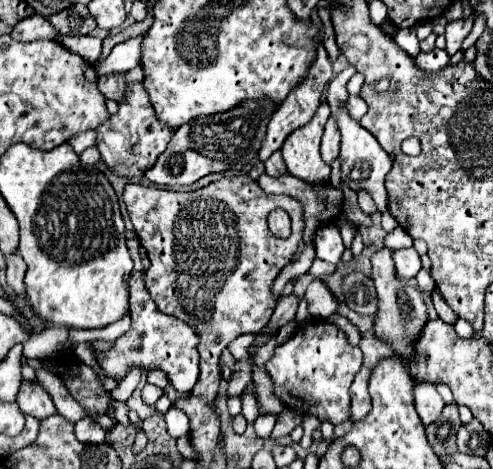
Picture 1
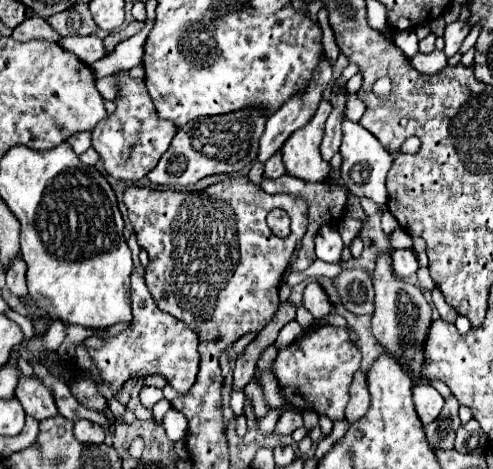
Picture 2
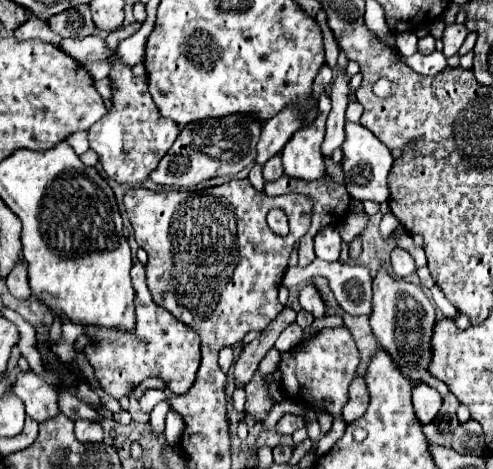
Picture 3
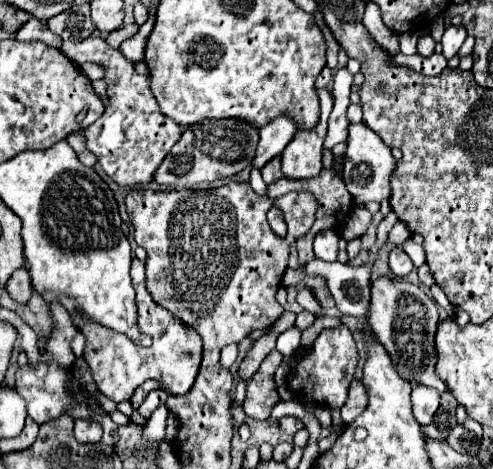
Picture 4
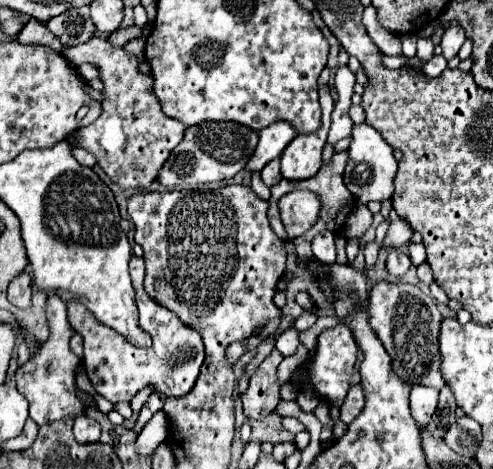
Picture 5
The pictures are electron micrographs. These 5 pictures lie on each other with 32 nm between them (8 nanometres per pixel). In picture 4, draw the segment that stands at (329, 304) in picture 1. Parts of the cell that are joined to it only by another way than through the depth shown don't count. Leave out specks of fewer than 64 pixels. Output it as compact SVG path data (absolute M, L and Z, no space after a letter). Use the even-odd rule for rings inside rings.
M300 288L300 292L298 292L298 298L296 298L296 302L304 308L304 310L308 310L308 312L312 312L314 316L320 316L322 314L322 306L320 306L320 302L318 302L318 298L314 296L314 292L312 292L312 288Z

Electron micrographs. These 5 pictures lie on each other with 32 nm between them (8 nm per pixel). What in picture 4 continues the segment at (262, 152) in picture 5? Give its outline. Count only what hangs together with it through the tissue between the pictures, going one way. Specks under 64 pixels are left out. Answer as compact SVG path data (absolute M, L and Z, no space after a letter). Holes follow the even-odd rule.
M282 114L270 120L264 128L260 128L260 142L252 164L256 168L262 168L268 160L280 156L282 148L292 140L296 130L298 130L298 124L288 114Z

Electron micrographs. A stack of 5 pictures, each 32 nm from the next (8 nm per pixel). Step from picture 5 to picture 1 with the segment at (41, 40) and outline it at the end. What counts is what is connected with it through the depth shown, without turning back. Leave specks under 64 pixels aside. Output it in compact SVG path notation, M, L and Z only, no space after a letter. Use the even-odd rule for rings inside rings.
M34 14L34 16L28 16L28 18L20 20L12 28L10 36L18 42L34 42L34 40L54 40L56 34L58 32L52 28L52 24L48 24L46 18Z

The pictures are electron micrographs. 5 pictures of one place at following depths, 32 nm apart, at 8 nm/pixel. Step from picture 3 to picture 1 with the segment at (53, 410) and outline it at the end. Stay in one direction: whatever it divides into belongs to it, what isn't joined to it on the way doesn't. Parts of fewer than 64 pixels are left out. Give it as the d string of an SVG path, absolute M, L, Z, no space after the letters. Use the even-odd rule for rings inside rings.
M22 382L16 402L18 402L22 414L34 416L38 420L44 420L44 418L56 414L56 408L54 408L50 396L36 382L32 382L32 384L30 382Z

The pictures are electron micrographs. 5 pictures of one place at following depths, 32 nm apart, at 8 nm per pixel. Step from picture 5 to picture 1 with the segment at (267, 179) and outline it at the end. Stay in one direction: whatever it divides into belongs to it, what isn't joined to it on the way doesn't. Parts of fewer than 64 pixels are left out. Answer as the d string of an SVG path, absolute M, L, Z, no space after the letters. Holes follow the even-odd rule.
M276 150L276 152L274 152L274 154L264 162L264 166L266 166L266 172L268 172L270 176L286 174L286 164L284 164L284 160L282 160L280 150Z

